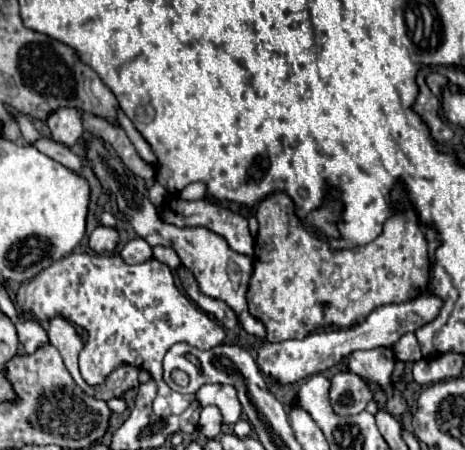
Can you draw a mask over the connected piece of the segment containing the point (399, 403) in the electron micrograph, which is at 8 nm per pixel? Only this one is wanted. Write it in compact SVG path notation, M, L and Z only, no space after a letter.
M392 395L390 399L388 399L388 413L392 415L392 417L396 417L396 419L400 419L402 417L402 413L406 411L406 399L402 397L402 395Z

